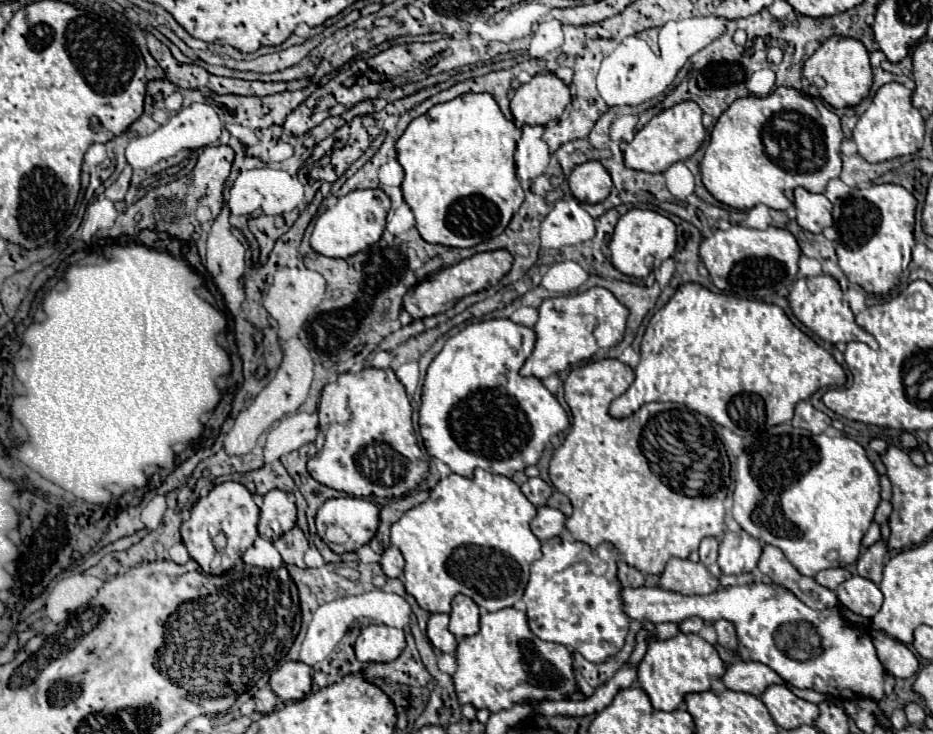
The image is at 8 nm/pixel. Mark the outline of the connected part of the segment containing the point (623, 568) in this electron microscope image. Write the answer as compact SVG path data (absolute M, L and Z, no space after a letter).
M619 562L619 582L621 582L621 586L637 588L637 586L643 586L645 578L637 568L631 568L625 562Z

